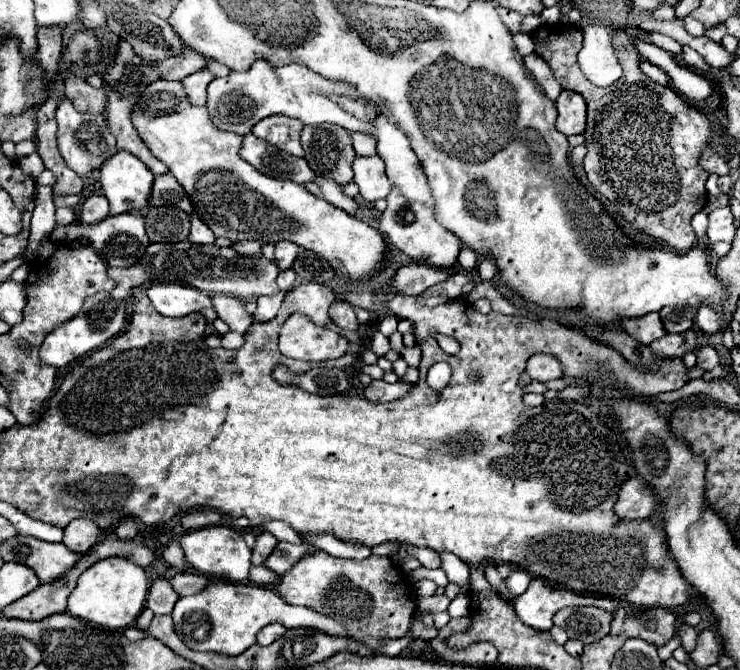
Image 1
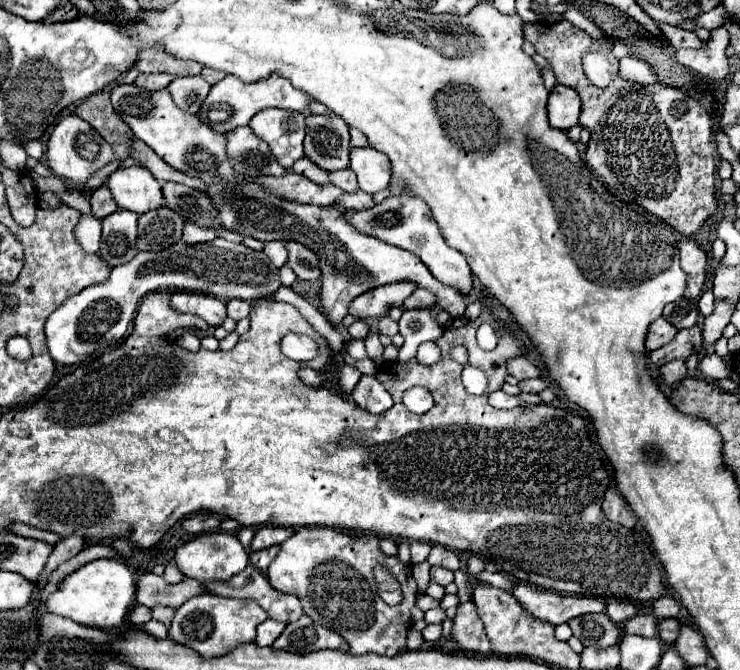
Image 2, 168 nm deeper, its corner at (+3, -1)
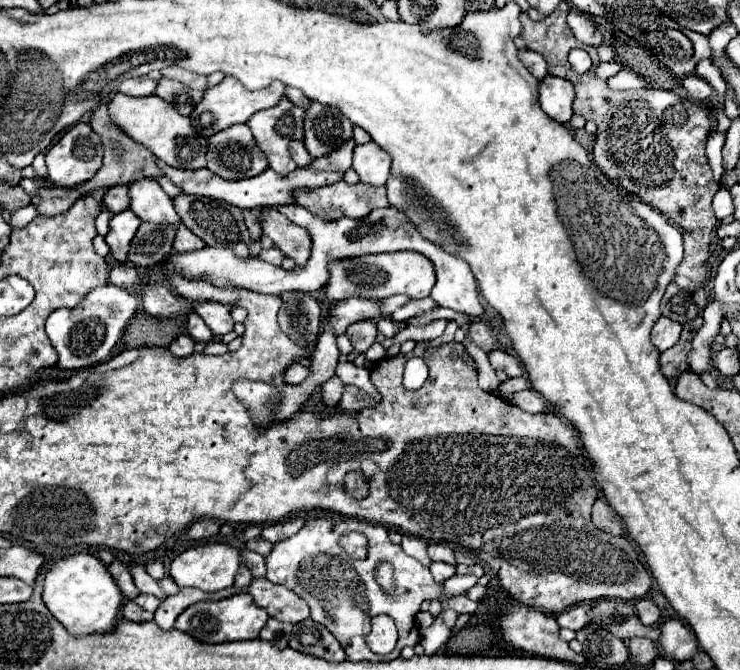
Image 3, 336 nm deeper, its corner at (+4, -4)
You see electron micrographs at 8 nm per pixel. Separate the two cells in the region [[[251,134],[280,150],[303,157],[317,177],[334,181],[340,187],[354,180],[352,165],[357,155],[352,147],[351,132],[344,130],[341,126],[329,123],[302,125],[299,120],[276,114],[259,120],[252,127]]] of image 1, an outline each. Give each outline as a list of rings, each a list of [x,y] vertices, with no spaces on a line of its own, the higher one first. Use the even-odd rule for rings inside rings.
[[[276,114],[259,120],[252,127],[251,134],[280,150],[303,157],[305,153],[301,146],[302,129],[304,129],[304,125],[299,120]]]
[[[323,123],[304,125],[302,129],[301,146],[305,153],[303,158],[317,177],[334,181],[340,187],[354,180],[352,165],[357,155],[352,145],[351,132],[344,130],[341,126]]]

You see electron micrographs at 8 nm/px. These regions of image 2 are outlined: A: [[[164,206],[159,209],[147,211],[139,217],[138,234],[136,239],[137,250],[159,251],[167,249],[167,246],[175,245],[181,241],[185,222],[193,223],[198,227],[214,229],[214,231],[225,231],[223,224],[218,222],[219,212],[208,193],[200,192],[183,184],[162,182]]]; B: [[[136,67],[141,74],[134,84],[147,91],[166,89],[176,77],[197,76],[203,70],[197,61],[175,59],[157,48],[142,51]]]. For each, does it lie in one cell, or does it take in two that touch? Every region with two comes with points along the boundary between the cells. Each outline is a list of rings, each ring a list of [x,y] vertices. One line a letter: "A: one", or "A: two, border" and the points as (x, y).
A: two, border (164, 206), (173, 209), (186, 221)
B: two, border (141, 73), (166, 72), (172, 74), (175, 78)

